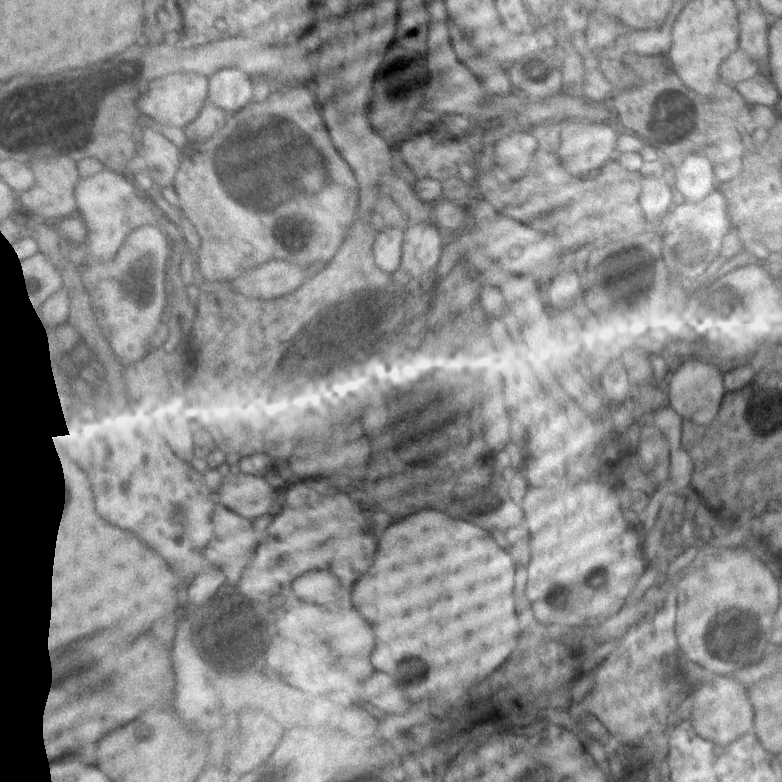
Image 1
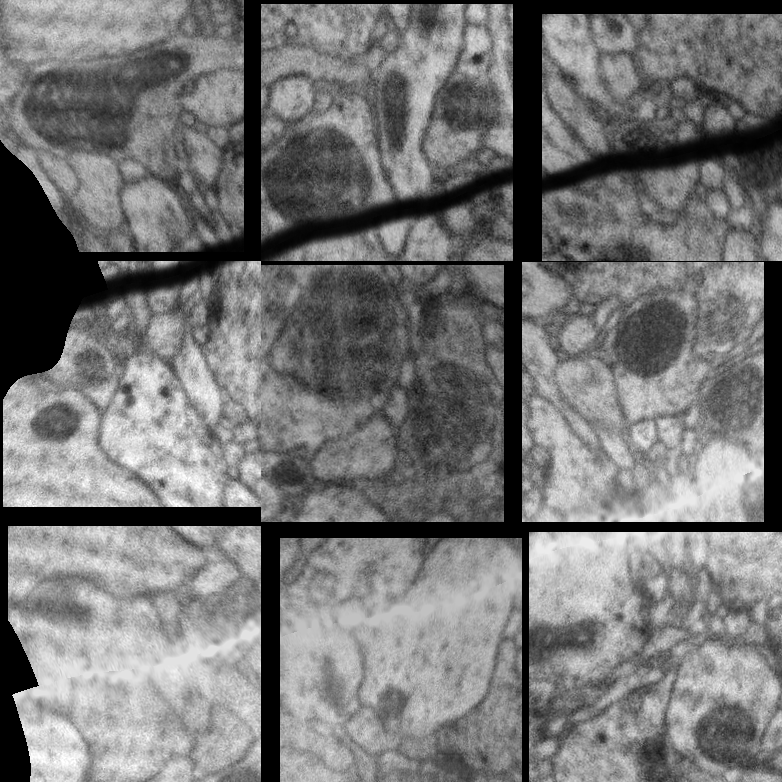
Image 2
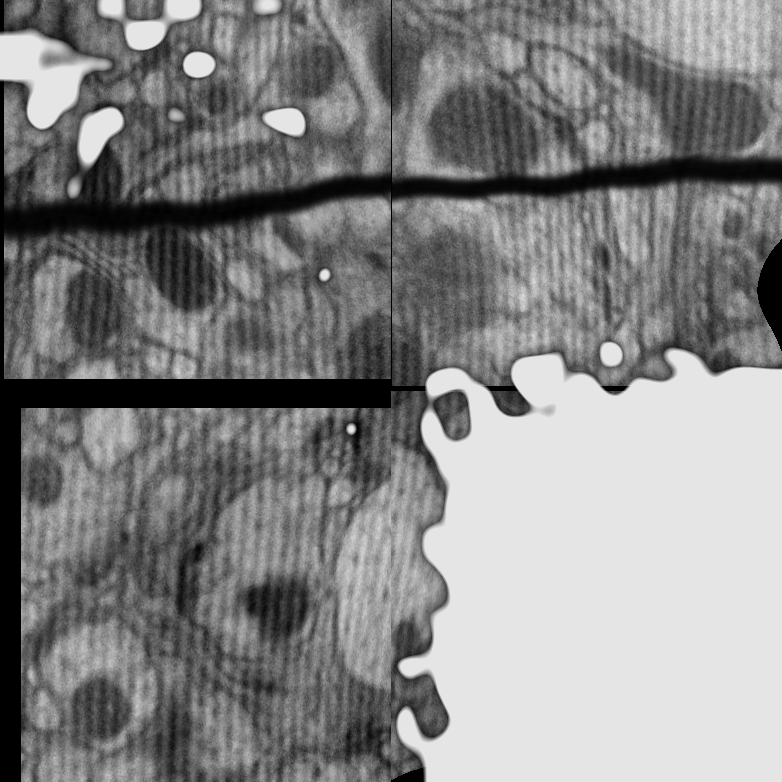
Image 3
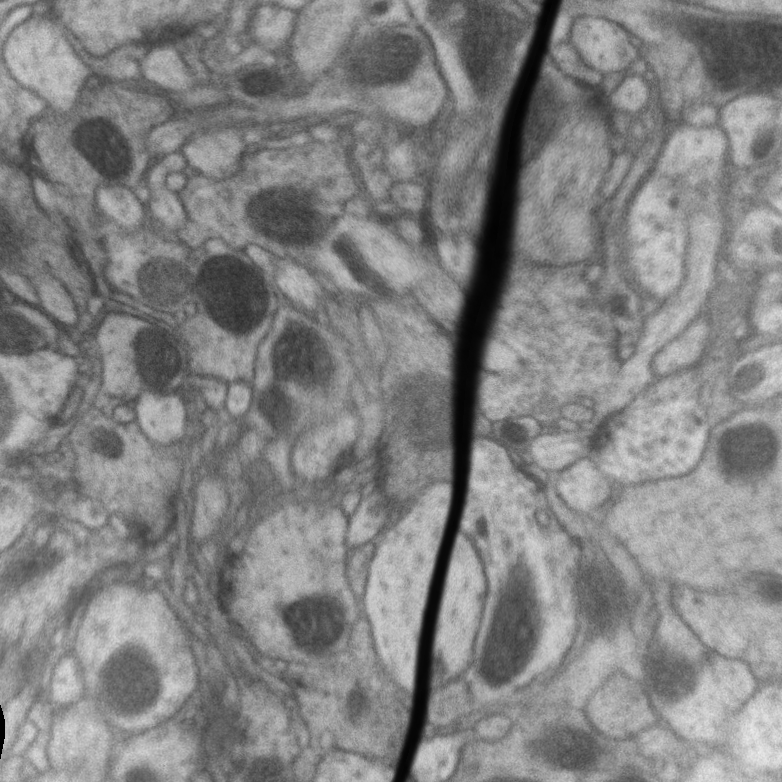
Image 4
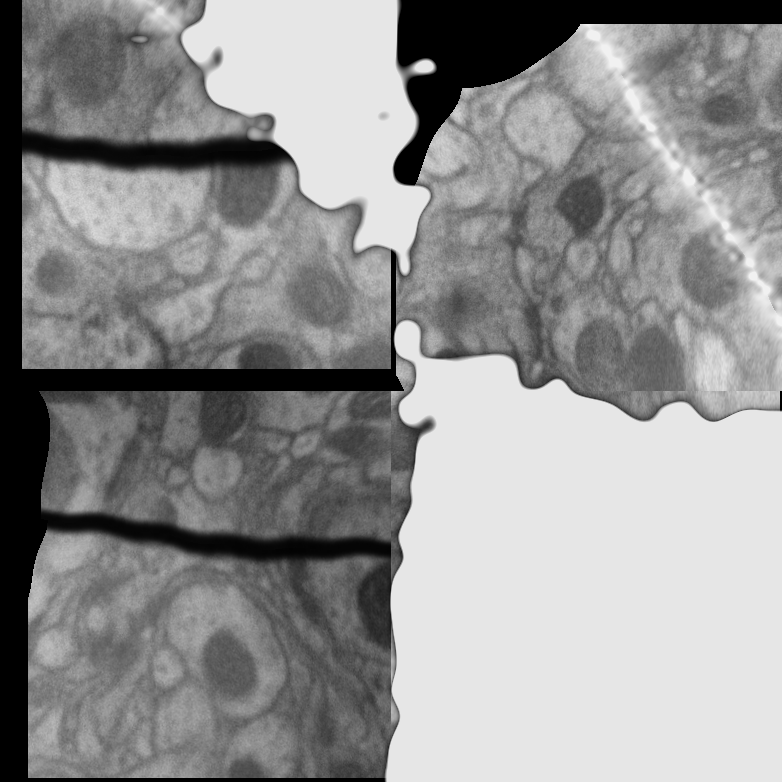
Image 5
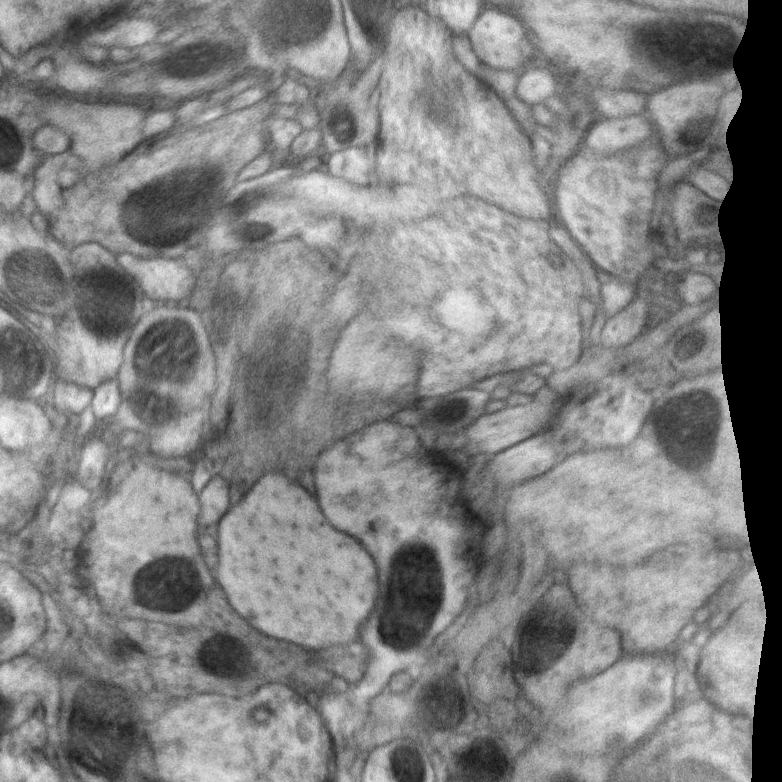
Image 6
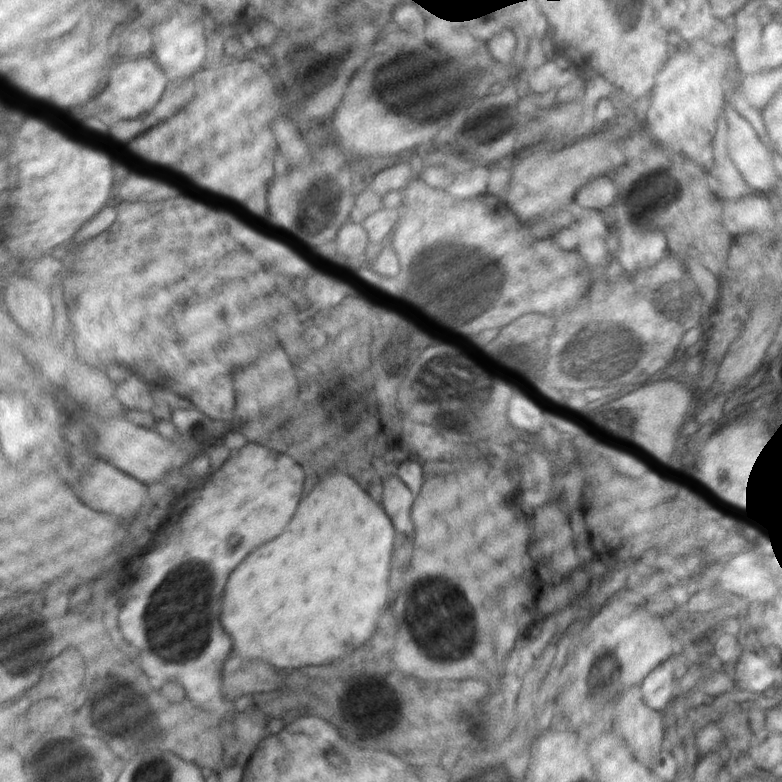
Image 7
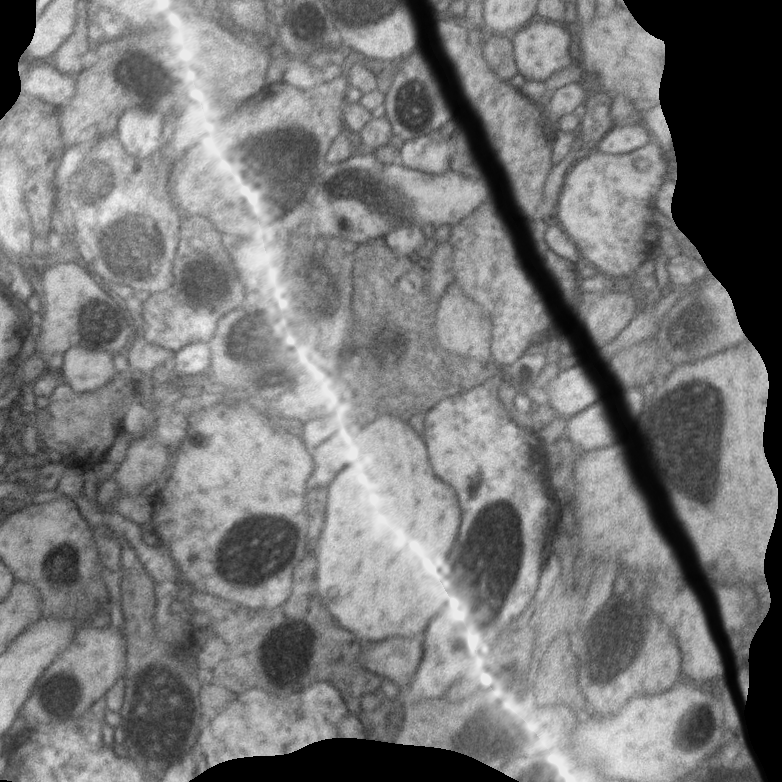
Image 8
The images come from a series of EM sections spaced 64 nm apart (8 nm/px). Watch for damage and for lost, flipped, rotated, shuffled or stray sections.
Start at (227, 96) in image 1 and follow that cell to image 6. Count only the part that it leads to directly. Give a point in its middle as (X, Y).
(460, 2)

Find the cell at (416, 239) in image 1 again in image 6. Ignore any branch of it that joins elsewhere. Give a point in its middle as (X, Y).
(321, 232)

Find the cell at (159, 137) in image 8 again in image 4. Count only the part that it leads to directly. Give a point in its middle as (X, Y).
(120, 205)

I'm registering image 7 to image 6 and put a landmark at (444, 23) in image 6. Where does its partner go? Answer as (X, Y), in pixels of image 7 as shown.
(197, 74)

